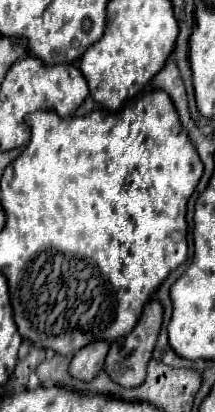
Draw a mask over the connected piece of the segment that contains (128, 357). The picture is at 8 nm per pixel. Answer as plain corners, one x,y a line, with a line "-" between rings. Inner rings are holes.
152,299
146,303
142,317
138,321
138,325
134,327
134,331
130,335
126,335
124,339
116,339
110,345
110,353
106,357
106,373
110,375
110,379
122,387
138,387
144,379
146,379
146,365
152,359
152,351
156,347
158,335
160,335
160,327
162,327
162,319
164,319
164,307
158,299

